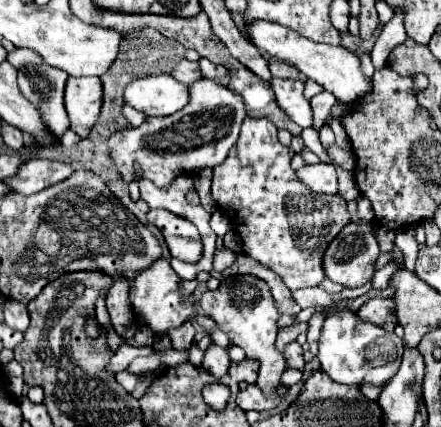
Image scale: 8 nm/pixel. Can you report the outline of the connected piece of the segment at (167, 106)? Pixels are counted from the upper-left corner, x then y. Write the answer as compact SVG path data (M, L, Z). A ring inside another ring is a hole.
M147 75L125 87L123 101L145 115L173 115L185 107L189 93L185 85L169 75Z

